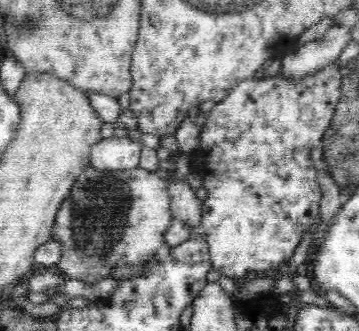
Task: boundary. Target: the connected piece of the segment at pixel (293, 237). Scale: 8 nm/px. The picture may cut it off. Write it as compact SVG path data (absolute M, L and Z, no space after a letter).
M339 60L327 62L321 70L315 70L312 74L303 74L307 79L301 83L287 83L277 77L269 79L245 79L239 81L237 86L225 95L217 104L213 106L209 113L209 119L200 131L198 139L198 149L190 154L191 171L200 177L203 177L205 189L209 189L209 197L203 201L202 227L206 243L209 246L210 262L212 267L220 271L225 277L243 277L249 278L257 271L266 271L268 269L277 269L279 265L285 265L289 258L293 256L295 248L299 245L301 237L305 230L315 221L315 217L320 215L320 199L322 198L321 188L316 163L311 160L309 153L311 149L321 143L322 135L327 131L329 124L332 123L333 114L336 112L337 102L341 97L343 85L343 76L339 72Z

